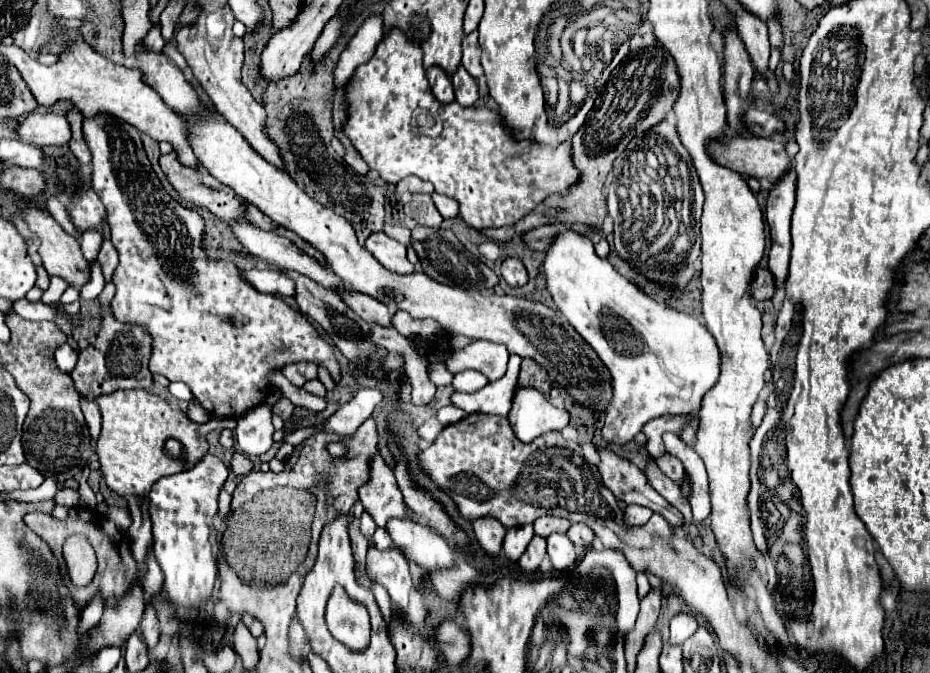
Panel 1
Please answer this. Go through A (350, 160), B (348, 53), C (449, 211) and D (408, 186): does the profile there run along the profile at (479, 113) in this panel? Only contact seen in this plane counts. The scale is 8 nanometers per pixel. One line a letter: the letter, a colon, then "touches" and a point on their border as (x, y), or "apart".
A: touches (356, 150)
B: touches (366, 61)
C: touches (450, 197)
D: touches (419, 179)

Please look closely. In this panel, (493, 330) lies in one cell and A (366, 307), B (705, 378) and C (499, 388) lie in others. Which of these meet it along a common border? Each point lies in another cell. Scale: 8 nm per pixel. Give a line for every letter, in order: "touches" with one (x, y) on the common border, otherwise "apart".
A: touches (375, 298)
B: touches (593, 351)
C: touches (517, 355)

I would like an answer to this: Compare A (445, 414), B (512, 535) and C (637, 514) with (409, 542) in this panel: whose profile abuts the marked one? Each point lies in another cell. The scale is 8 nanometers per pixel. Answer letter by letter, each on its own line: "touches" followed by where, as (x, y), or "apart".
A: apart
B: apart
C: apart

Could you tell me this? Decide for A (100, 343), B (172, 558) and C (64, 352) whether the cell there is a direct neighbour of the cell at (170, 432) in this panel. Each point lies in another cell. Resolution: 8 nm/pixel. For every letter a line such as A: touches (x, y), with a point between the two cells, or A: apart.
A: touches (122, 389)
B: touches (155, 482)
C: apart

